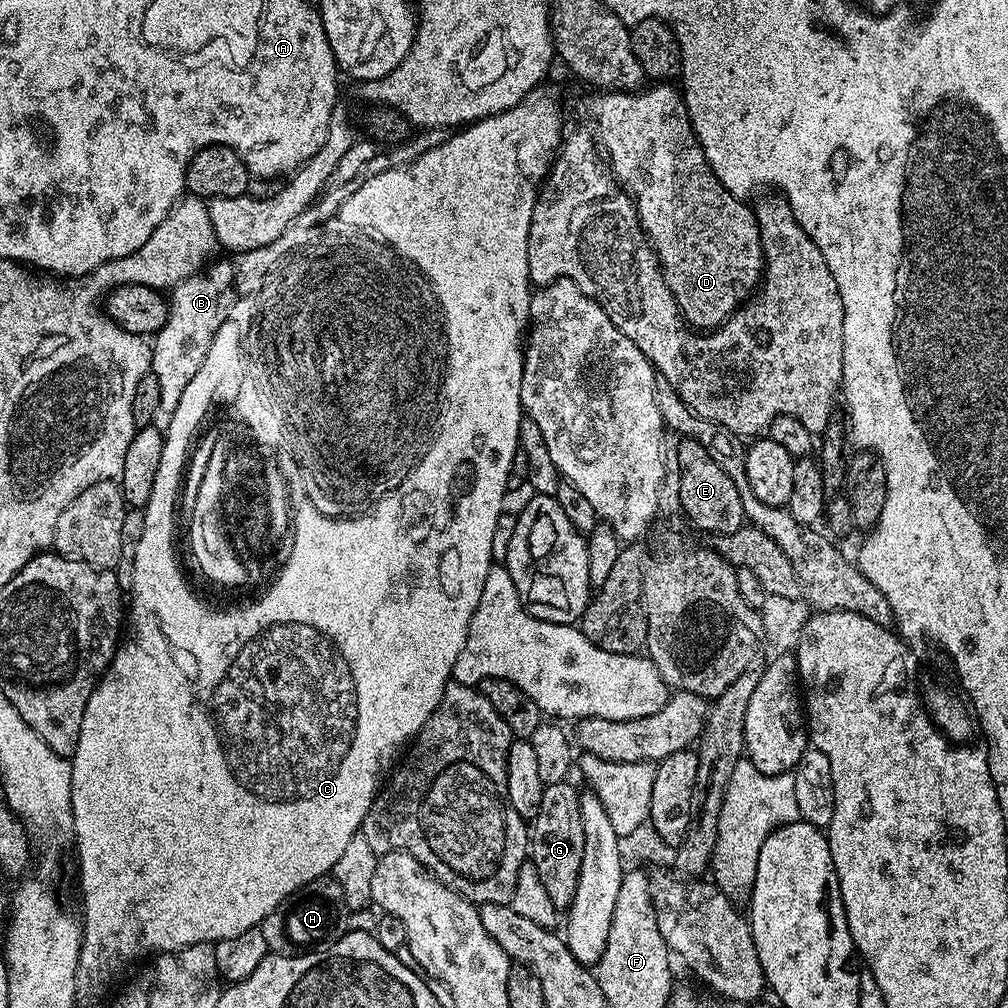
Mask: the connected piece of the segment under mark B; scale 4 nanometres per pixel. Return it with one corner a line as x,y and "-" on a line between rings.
288,229
279,238
274,238
274,242
270,242
272,248
262,246
258,250
234,252
225,255
225,260
218,261
219,259
217,259
215,262
209,263
196,275
186,278
171,289
168,321
166,326
162,326
162,330
156,333
154,343
151,345
152,355
156,358
156,371
159,372
158,386
164,388
164,397
160,402
159,412
154,412
151,427
157,428
162,433
168,431
170,418
174,418
174,410
178,410
178,398
182,398
182,390
186,390
186,386
190,386
190,378
194,378
194,374
198,374
198,366
202,366
202,362
212,345
214,334
218,334
222,322
230,314
237,299
241,296
251,296
259,292
261,286
266,282
266,277
273,271
274,266
281,263
282,254
276,252
276,248
280,248
280,240
288,240

